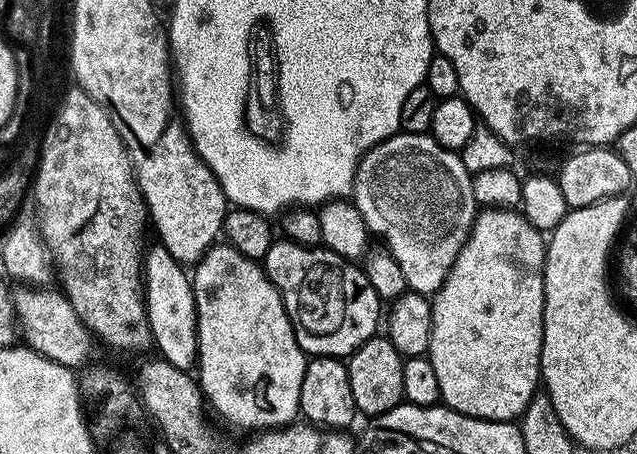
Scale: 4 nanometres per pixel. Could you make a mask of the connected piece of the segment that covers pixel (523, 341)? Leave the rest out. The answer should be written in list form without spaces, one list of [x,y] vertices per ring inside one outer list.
[[[484,209],[477,214],[472,233],[457,256],[449,275],[445,278],[439,291],[431,300],[432,332],[426,358],[434,365],[434,374],[438,376],[438,389],[443,406],[453,411],[469,415],[475,419],[489,419],[506,423],[521,418],[538,392],[542,380],[540,378],[540,362],[542,361],[542,337],[544,336],[544,256],[546,254],[545,236],[534,229],[523,214],[516,209]]]

